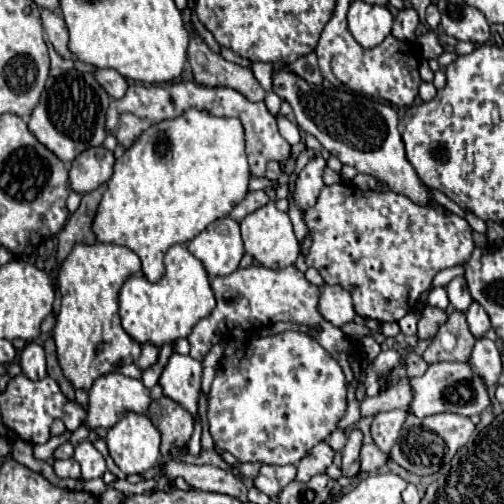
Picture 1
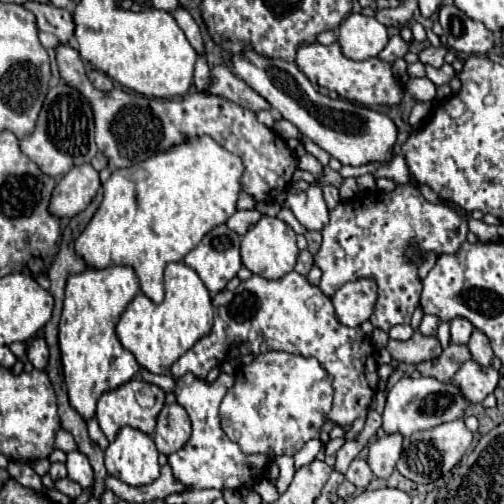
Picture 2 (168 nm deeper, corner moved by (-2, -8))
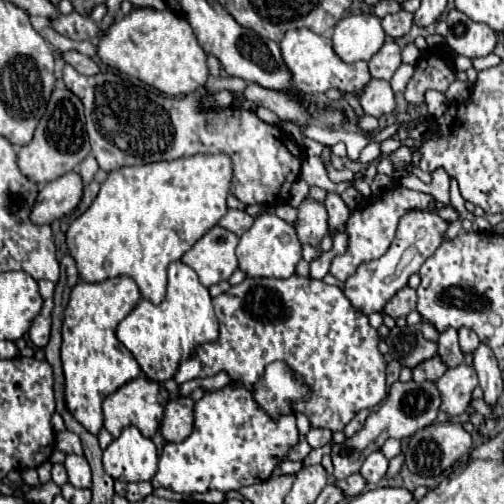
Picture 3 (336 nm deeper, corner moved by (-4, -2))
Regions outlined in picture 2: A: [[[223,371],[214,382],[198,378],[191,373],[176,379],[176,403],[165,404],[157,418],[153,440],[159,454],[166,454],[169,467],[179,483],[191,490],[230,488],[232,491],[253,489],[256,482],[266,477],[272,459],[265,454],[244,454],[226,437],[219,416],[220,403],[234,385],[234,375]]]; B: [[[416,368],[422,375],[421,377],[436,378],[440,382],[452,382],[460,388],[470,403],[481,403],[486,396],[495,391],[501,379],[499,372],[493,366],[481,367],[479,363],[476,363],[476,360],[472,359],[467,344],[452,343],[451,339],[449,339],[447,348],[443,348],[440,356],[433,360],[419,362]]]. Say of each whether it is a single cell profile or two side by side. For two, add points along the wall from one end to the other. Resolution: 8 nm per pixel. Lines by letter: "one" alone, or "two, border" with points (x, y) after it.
A: two, border (176, 403), (186, 412), (190, 421), (191, 431), (183, 446), (167, 456)
B: two, border (471, 359), (468, 359), (455, 372), (451, 381)

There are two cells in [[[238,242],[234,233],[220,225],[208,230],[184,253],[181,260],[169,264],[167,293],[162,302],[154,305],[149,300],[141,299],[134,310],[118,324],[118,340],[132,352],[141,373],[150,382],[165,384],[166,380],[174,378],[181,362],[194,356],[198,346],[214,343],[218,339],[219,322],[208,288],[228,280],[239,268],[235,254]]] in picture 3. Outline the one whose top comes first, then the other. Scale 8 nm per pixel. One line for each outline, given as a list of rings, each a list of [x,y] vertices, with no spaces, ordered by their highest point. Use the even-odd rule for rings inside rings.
[[[217,225],[184,253],[181,261],[198,274],[203,286],[209,288],[228,280],[239,268],[235,254],[238,242],[234,233]]]
[[[181,260],[169,264],[167,271],[167,293],[166,297],[158,305],[154,305],[149,300],[141,299],[134,310],[118,324],[116,335],[118,340],[132,352],[134,358],[140,365],[141,373],[147,380],[157,384],[165,384],[166,380],[174,378],[179,364],[189,360],[194,356],[198,346],[206,343],[214,343],[219,336],[218,317],[214,313],[212,297],[209,290],[203,286],[198,278],[198,274],[186,266]]]

